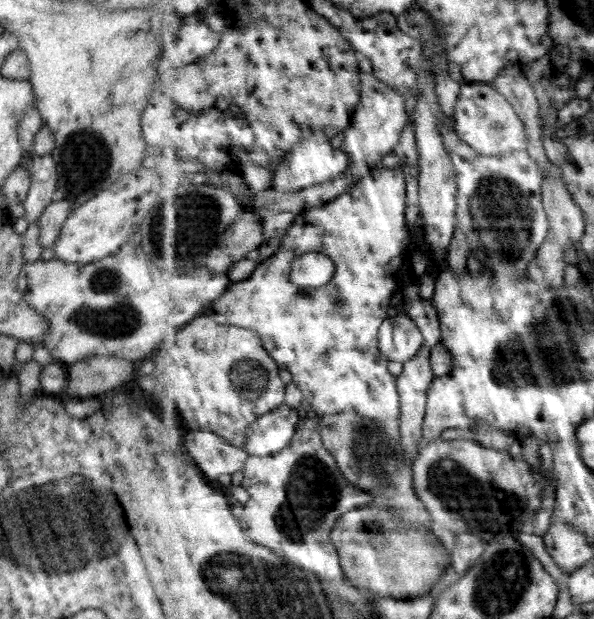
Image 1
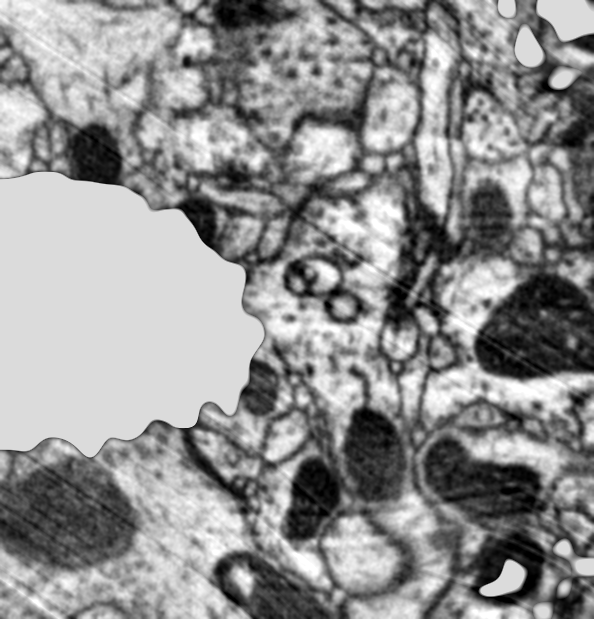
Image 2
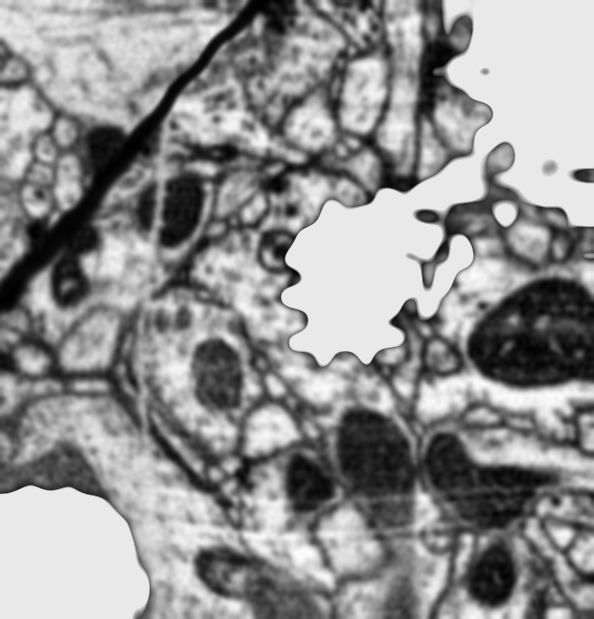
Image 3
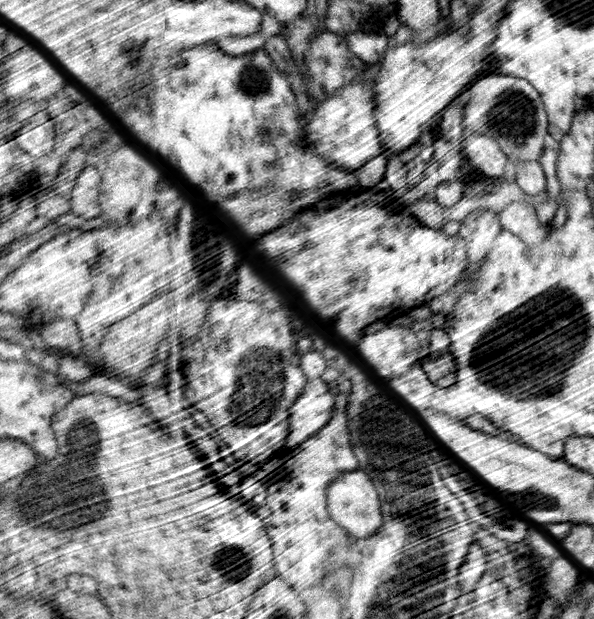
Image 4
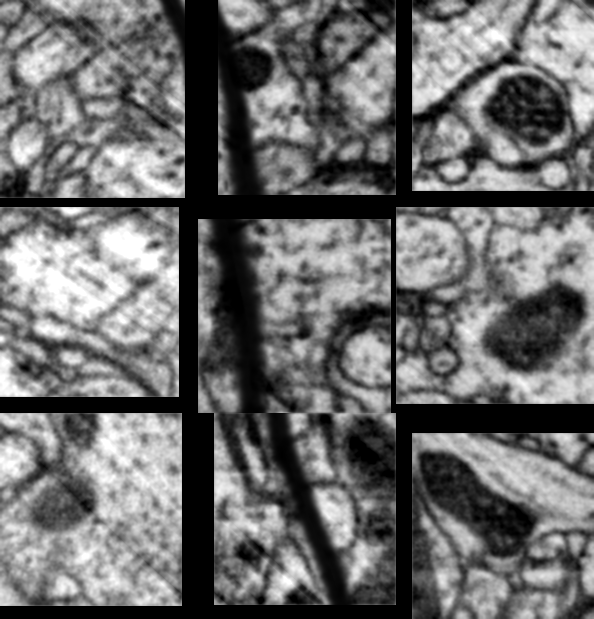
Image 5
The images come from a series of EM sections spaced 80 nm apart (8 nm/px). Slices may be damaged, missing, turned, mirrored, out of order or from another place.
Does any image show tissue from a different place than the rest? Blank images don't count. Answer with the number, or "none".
none

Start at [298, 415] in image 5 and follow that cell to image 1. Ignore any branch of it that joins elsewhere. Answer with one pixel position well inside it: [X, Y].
[273, 433]

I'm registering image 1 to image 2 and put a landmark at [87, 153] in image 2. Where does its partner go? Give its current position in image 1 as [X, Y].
[75, 148]

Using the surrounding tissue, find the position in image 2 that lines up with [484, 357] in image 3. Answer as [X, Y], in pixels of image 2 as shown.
[485, 350]

